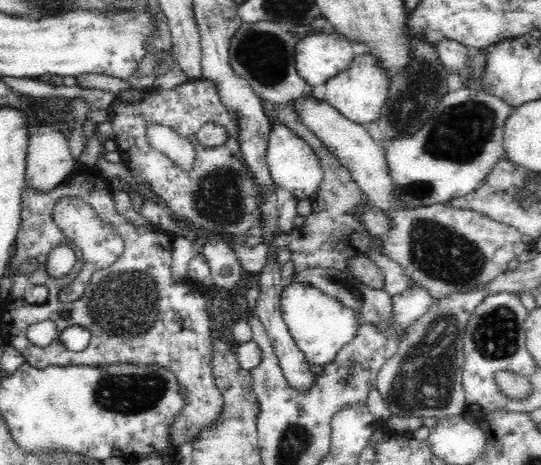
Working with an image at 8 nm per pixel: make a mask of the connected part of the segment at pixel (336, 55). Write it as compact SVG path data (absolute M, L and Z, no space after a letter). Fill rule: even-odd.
M316 32L295 44L295 69L312 87L346 70L354 58L352 42L336 32Z

